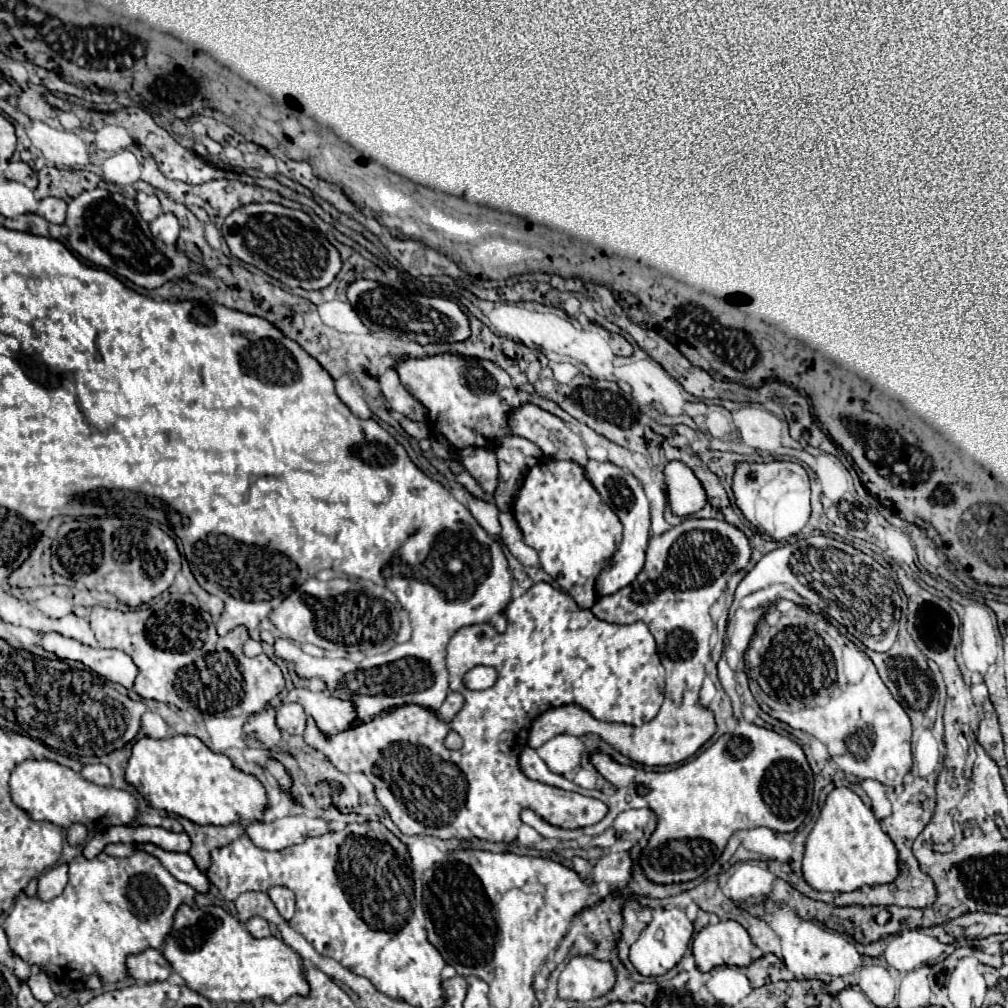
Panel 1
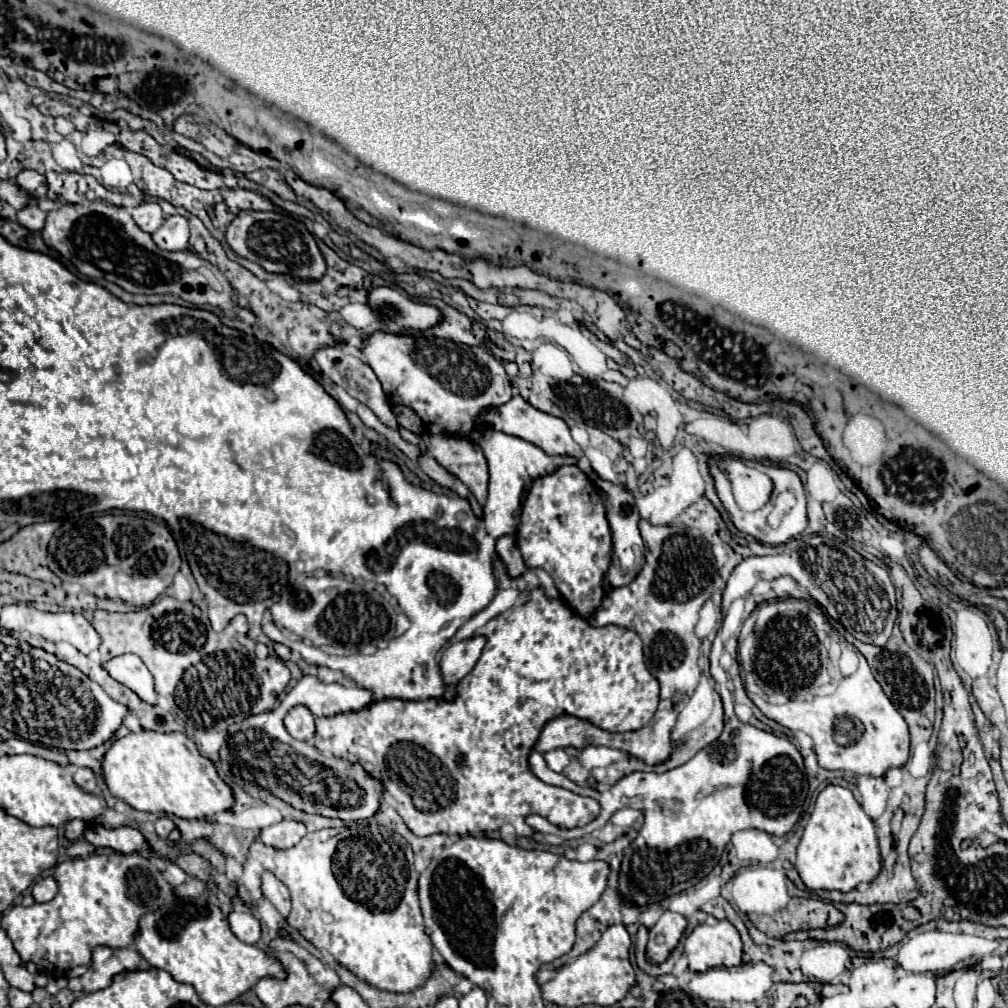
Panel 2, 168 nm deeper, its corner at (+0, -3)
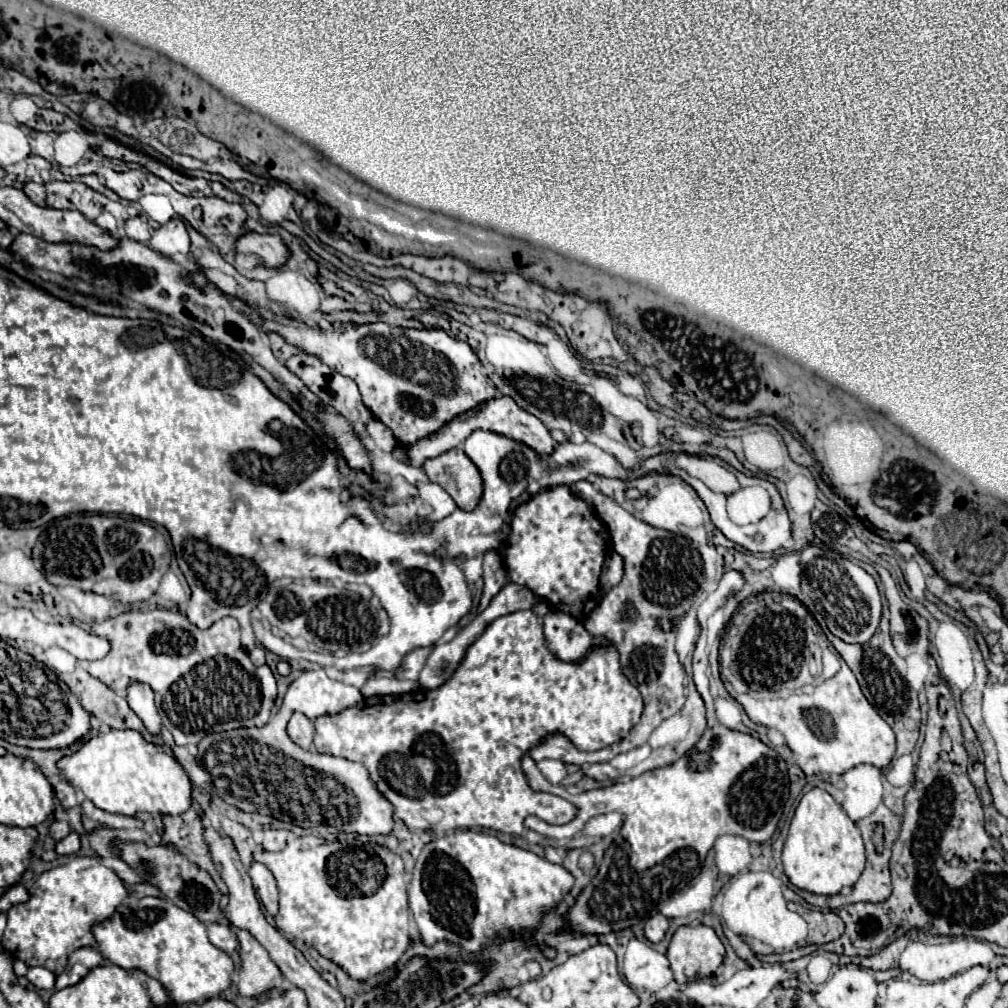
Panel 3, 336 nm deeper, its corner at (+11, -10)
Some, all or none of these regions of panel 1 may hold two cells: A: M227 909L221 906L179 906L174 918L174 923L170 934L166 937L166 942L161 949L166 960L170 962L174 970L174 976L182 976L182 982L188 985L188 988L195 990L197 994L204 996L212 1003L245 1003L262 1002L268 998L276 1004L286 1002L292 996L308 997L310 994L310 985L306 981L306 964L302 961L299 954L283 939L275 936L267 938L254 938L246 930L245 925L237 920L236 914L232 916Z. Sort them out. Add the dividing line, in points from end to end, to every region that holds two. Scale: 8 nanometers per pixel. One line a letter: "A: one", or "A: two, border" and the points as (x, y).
A: one

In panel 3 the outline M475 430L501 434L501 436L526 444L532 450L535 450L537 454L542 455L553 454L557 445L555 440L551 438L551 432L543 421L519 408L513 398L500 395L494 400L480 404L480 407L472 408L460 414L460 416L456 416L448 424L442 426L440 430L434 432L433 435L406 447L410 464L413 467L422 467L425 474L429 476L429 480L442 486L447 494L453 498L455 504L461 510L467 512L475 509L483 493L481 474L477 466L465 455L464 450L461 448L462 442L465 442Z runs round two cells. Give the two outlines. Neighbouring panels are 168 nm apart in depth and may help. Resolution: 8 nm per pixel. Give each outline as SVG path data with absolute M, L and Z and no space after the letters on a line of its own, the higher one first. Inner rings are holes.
M500 395L494 398L494 400L480 404L480 407L472 408L460 414L460 416L456 416L448 424L442 426L440 430L434 432L433 435L427 436L422 440L418 440L418 443L406 447L410 464L413 467L422 467L428 458L434 458L434 456L439 456L451 449L461 448L462 442L465 442L468 436L475 432L475 430L501 434L501 436L526 444L532 450L535 450L537 454L542 455L553 454L557 445L555 440L551 438L551 432L543 421L519 408L513 398Z
M462 448L428 458L422 466L429 480L442 486L461 510L472 511L483 493L481 474Z

